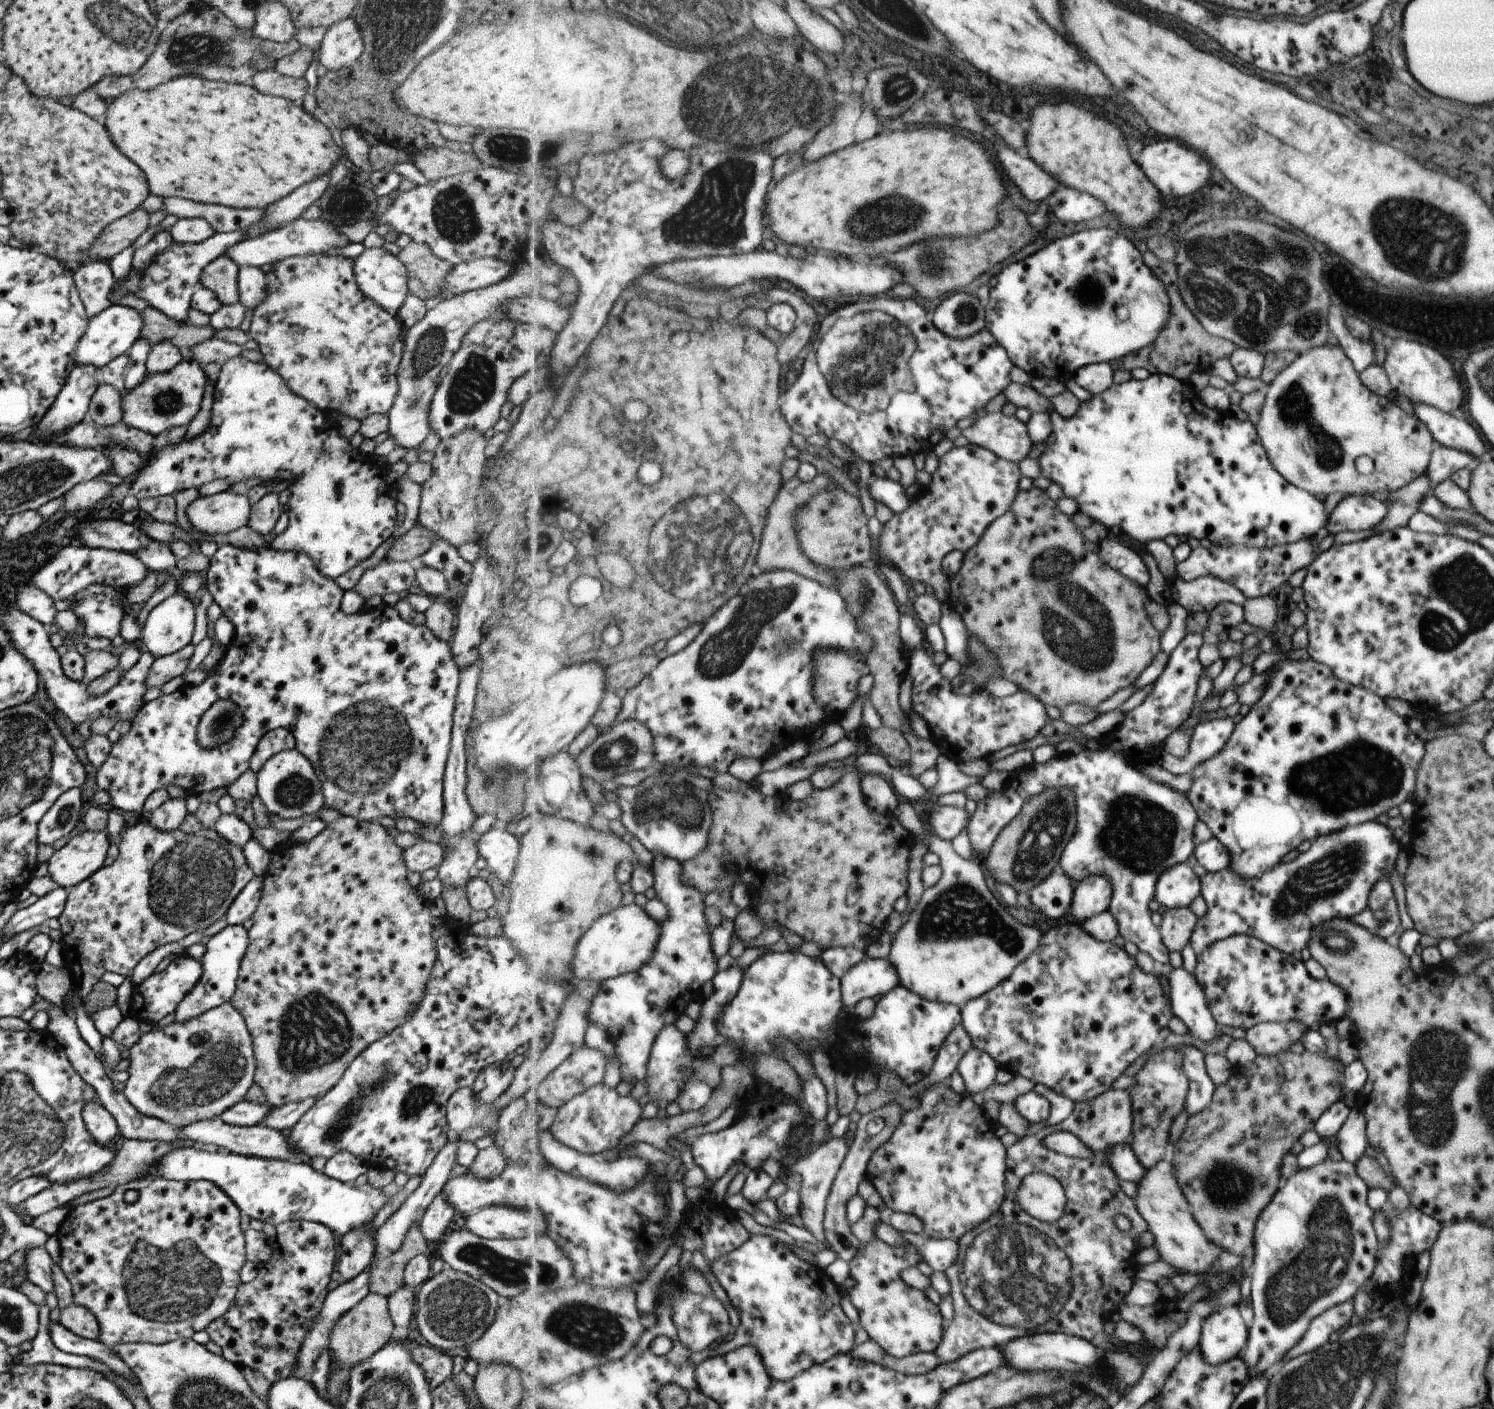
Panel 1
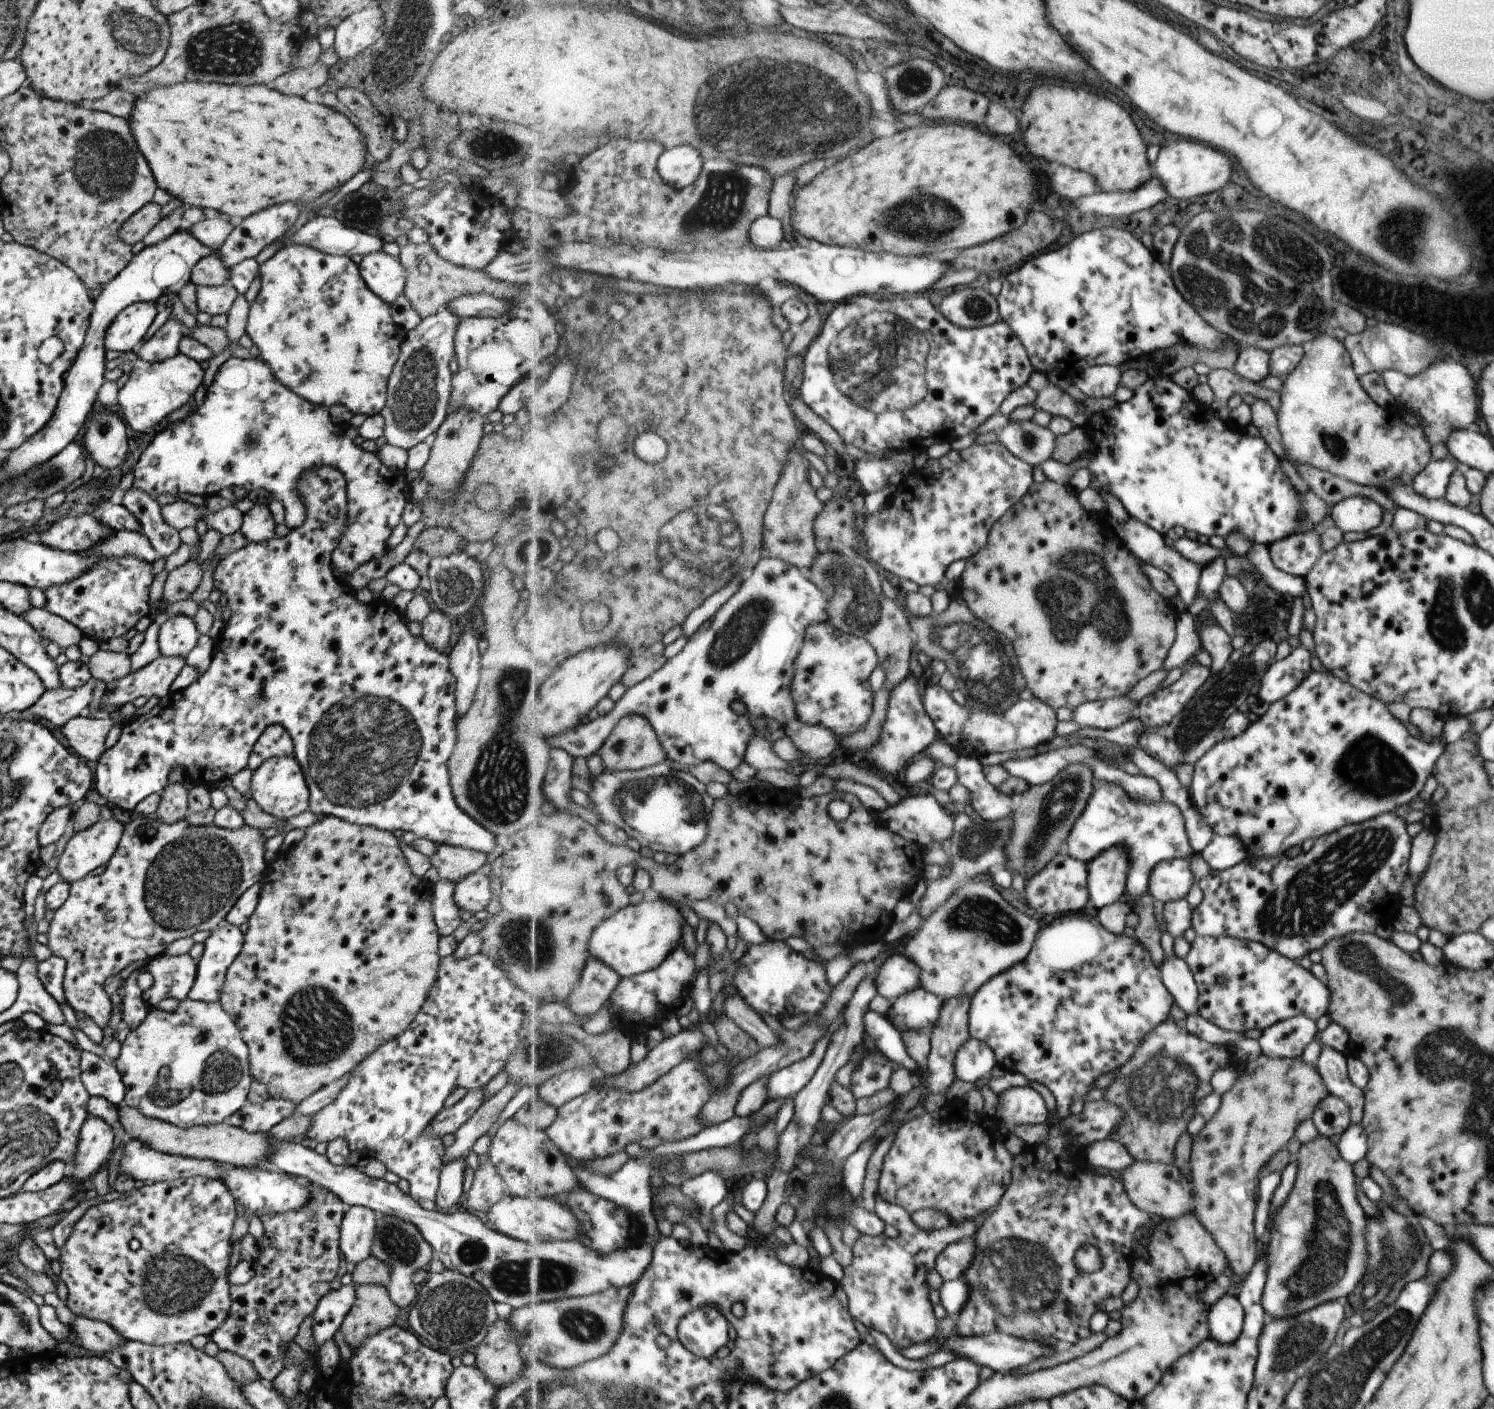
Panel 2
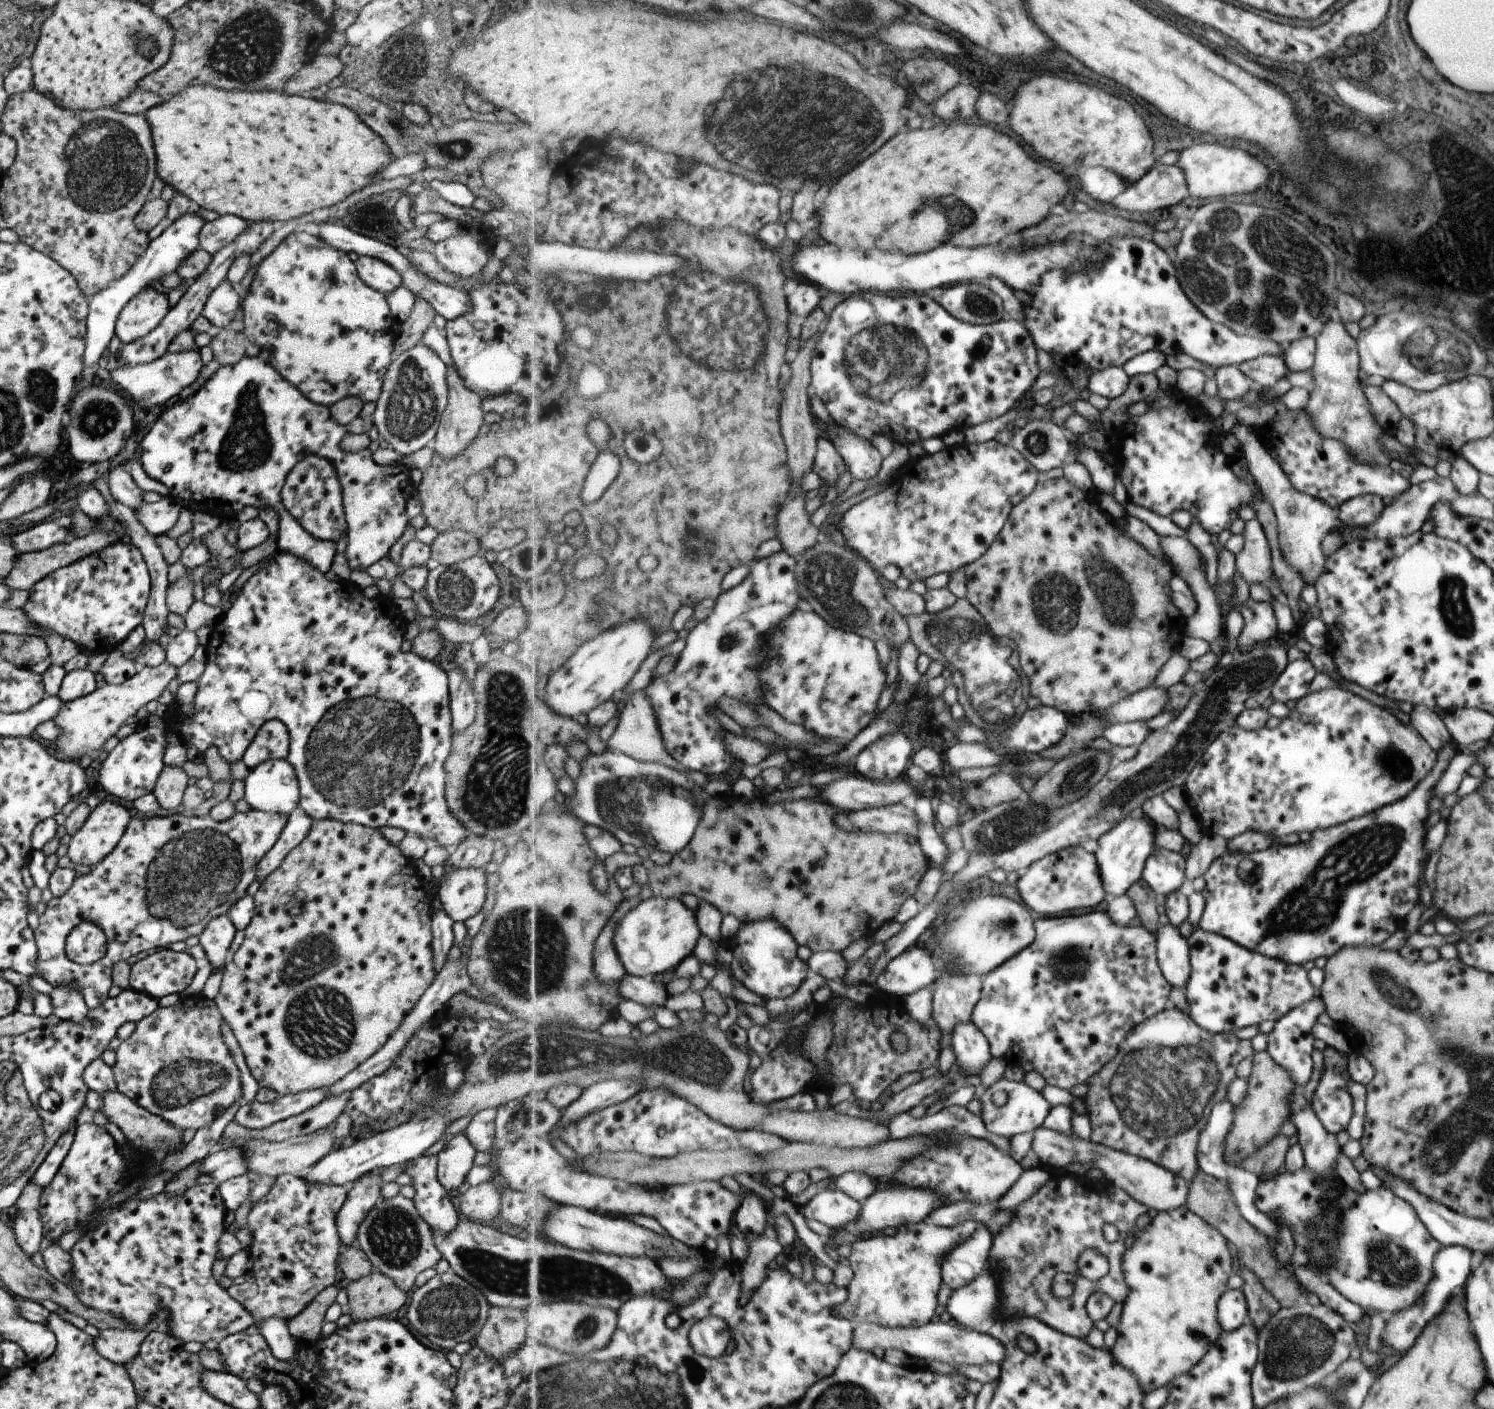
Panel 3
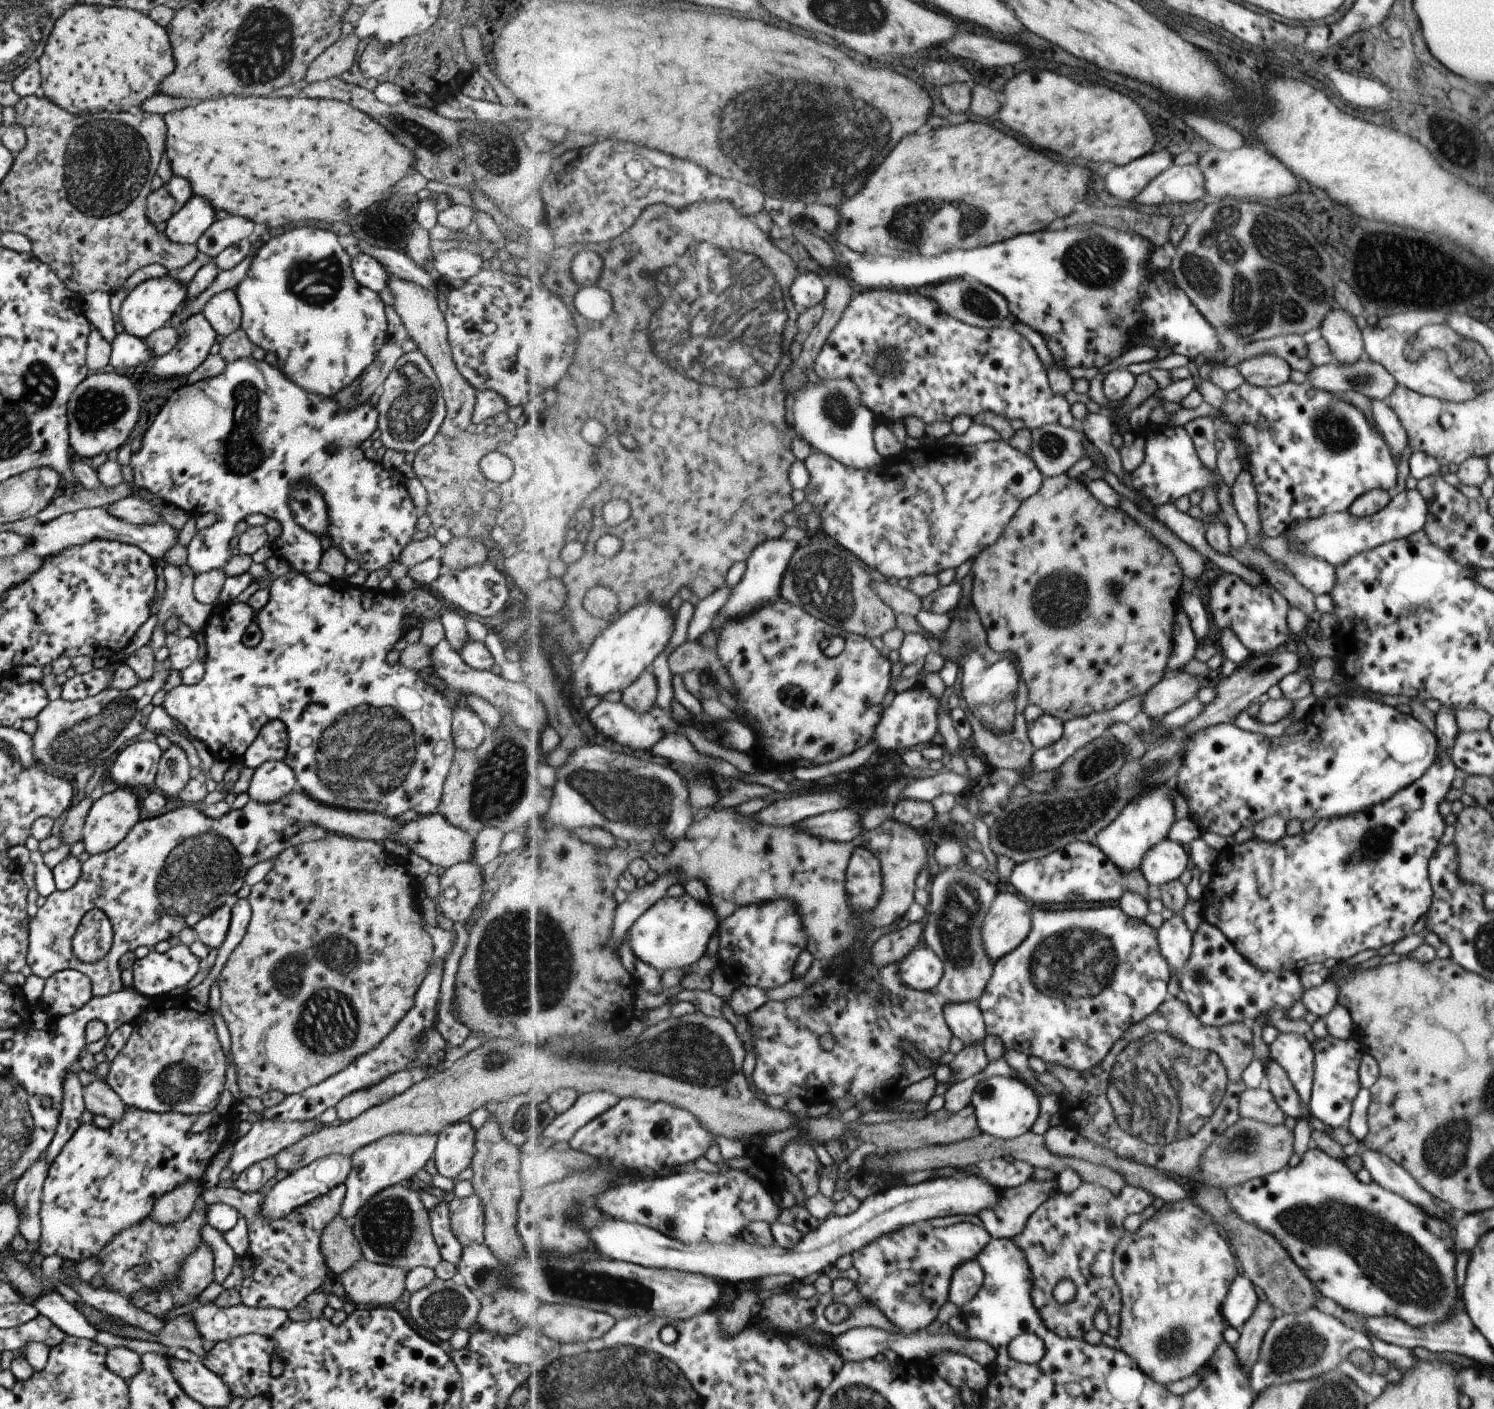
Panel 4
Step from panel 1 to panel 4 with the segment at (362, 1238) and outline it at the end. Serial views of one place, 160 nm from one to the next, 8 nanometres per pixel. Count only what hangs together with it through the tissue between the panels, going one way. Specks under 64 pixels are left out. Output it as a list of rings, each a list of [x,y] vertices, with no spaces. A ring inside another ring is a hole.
[[[393,1133],[355,1150],[350,1155],[351,1170],[349,1170],[344,1182],[345,1193],[339,1210],[341,1220],[351,1221],[359,1208],[364,1206],[369,1198],[375,1196],[377,1192],[381,1192],[395,1184],[408,1184],[411,1176],[415,1175],[417,1170],[423,1169],[425,1162],[431,1158],[436,1142],[437,1134]]]

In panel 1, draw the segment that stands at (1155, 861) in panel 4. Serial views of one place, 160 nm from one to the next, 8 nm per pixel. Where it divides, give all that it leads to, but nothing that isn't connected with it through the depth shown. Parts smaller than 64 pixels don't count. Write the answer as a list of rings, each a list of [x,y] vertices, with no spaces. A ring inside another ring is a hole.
[[[1184,863],[1165,871],[1156,887],[1156,900],[1167,909],[1190,907],[1199,895],[1200,880]]]

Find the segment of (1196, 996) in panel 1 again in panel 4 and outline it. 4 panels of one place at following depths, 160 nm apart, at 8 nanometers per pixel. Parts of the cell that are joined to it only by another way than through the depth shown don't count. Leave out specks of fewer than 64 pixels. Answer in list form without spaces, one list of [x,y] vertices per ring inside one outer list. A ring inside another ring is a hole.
[[[1174,915],[1158,929],[1159,948],[1171,970],[1180,976],[1183,966],[1189,962],[1193,948],[1193,932],[1185,924],[1183,916]]]

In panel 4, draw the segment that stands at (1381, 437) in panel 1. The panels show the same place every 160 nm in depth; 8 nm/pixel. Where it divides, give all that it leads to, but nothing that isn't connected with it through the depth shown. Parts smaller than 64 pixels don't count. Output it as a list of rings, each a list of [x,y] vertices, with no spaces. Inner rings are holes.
[[[1345,309],[1329,311],[1322,320],[1320,334],[1338,363],[1355,363],[1363,355],[1363,336]]]

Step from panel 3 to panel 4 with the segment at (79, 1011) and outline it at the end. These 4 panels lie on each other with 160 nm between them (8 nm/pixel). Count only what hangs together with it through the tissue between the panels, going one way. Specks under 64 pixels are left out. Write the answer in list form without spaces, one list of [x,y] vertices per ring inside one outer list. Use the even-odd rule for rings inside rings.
[[[70,966],[45,979],[37,1004],[50,1019],[75,1012],[91,998],[89,980]]]

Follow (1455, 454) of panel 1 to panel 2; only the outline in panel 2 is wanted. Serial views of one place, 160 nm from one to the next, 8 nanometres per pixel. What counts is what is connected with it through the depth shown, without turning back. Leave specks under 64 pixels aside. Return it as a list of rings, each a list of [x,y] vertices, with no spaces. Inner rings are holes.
[[[1446,459],[1431,461],[1423,471],[1415,475],[1411,484],[1417,494],[1427,500],[1443,499],[1455,465]]]

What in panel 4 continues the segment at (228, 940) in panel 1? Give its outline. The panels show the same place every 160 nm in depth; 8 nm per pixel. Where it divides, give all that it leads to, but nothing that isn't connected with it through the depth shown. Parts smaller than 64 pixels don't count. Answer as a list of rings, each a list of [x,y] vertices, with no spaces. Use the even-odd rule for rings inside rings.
[[[223,905],[207,916],[203,916],[192,930],[201,944],[205,944],[209,950],[219,950],[225,940],[225,934],[230,924],[230,909]]]

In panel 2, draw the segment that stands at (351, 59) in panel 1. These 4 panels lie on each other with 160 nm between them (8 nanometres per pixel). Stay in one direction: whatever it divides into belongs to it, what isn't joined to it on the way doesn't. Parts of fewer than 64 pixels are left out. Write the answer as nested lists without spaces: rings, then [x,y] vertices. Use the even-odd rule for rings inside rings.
[[[377,2],[341,19],[334,28],[332,47],[338,58],[351,58],[373,44],[383,34],[384,16]]]

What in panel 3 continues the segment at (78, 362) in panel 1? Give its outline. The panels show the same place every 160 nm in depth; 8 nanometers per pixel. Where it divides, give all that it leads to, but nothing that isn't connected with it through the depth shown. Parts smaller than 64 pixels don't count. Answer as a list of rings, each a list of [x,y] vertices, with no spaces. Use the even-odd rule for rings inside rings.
[[[145,287],[125,303],[118,312],[114,324],[114,335],[121,343],[143,338],[151,332],[167,314],[170,304],[166,294]]]

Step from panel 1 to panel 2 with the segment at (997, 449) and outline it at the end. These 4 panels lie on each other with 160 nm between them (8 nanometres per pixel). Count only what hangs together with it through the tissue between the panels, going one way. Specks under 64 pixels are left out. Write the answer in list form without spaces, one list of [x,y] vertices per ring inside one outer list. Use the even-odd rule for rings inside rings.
[[[1033,420],[1010,421],[1001,431],[995,431],[995,434],[997,442],[1003,443],[1015,456],[1033,466],[1047,462],[1057,448],[1056,432]]]

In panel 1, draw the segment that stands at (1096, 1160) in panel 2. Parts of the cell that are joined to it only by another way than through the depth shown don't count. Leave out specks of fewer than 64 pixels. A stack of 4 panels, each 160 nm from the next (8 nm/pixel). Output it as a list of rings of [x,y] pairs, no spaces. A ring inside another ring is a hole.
[[[1123,1142],[1123,1144],[1115,1146],[1115,1150],[1109,1148],[1107,1150],[1107,1160],[1123,1181],[1130,1181],[1138,1185],[1147,1174],[1147,1168],[1135,1155],[1131,1143]]]

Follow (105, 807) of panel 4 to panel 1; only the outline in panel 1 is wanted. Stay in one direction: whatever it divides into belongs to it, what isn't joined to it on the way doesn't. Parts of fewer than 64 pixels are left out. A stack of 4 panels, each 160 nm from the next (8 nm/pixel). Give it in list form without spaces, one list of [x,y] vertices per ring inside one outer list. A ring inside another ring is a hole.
[[[81,828],[76,830],[71,835],[69,842],[59,850],[55,850],[47,860],[47,875],[57,887],[64,889],[71,888],[86,880],[102,868],[107,849],[111,844],[107,838],[106,832],[91,832]]]

